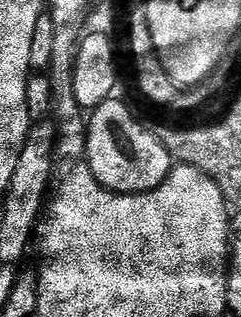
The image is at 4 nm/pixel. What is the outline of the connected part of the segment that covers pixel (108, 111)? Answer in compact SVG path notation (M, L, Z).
M116 97L109 98L103 104L99 104L92 110L87 118L87 148L85 149L84 161L89 170L99 180L99 184L108 190L114 190L117 194L142 194L151 192L167 180L167 176L174 168L174 161L163 148L160 140L153 135L152 129L144 126L123 103L117 102Z

